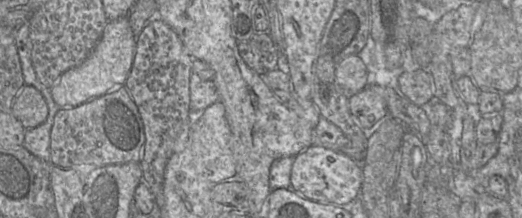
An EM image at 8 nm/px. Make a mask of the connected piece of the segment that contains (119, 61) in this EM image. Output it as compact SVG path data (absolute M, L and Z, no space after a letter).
M127 16L107 21L101 38L86 60L64 72L50 88L54 102L61 108L73 108L125 85L135 56L136 39Z

